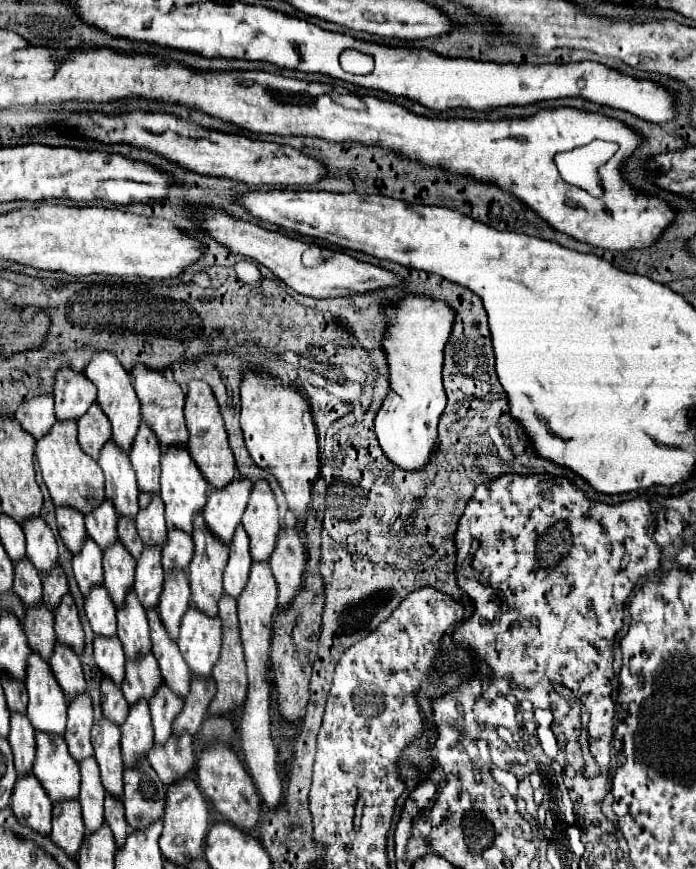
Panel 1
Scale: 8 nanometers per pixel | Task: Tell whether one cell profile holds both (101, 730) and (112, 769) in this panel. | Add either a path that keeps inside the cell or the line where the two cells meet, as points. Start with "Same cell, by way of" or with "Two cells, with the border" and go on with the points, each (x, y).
Same cell, by way of (106, 748)

